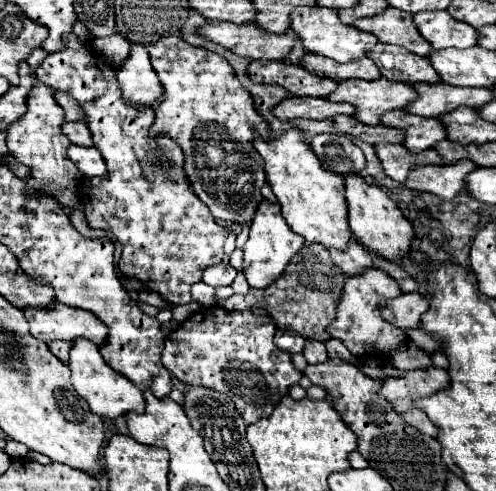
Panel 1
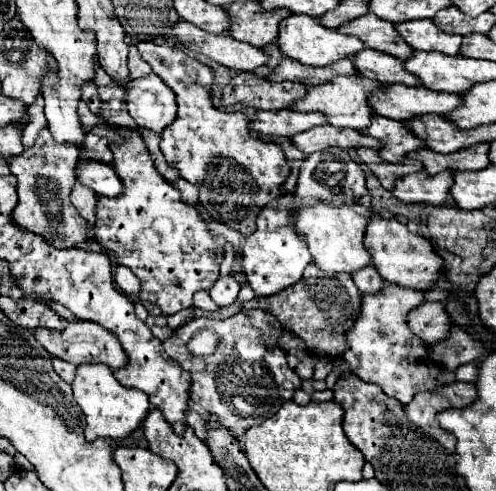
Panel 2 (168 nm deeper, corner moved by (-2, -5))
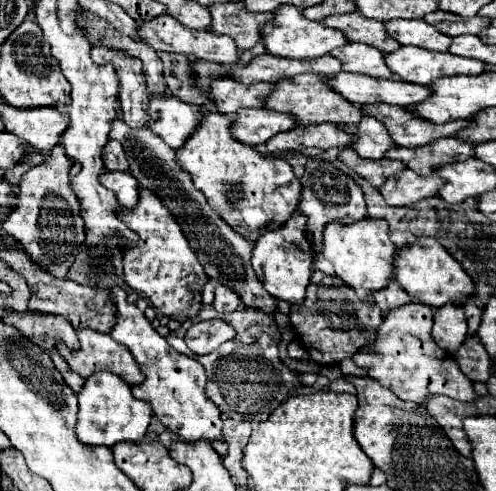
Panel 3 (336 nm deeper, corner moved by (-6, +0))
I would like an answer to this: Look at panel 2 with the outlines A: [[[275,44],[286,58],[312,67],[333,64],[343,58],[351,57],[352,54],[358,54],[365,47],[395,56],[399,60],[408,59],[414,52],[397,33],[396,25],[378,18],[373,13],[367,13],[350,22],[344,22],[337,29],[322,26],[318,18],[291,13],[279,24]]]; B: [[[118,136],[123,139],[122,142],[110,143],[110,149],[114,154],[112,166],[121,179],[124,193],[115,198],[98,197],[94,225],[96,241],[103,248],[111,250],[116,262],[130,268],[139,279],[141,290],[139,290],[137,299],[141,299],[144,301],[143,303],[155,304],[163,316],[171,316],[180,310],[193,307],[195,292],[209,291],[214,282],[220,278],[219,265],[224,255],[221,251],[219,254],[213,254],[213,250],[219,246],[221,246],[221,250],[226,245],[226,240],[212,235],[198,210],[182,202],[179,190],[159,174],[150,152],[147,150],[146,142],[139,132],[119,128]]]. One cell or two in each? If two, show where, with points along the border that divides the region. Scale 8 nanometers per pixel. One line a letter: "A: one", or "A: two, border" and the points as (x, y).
A: two, border (335, 29), (340, 33), (355, 35), (366, 46)
B: one

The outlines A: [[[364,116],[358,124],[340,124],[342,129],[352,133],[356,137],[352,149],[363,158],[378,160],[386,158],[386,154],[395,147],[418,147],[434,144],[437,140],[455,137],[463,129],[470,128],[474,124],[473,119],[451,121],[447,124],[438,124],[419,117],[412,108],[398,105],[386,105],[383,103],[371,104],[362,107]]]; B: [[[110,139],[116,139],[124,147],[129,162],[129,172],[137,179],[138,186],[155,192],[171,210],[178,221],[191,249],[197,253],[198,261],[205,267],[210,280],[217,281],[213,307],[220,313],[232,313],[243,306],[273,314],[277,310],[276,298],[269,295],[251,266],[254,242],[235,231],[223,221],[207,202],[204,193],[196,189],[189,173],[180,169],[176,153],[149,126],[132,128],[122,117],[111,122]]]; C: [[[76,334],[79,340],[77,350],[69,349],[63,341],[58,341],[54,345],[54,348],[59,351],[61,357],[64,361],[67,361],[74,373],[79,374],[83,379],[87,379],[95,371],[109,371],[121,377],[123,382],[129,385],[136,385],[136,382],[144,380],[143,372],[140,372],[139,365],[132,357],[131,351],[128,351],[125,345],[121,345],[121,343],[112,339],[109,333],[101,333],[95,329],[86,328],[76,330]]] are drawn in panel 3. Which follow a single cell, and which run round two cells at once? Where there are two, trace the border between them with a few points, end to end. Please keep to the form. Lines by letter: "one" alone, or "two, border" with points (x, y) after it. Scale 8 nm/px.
A: two, border (364, 116), (371, 114), (380, 120), (392, 140), (398, 146)
B: two, border (218, 283), (225, 284), (233, 289), (238, 294), (243, 305)
C: one

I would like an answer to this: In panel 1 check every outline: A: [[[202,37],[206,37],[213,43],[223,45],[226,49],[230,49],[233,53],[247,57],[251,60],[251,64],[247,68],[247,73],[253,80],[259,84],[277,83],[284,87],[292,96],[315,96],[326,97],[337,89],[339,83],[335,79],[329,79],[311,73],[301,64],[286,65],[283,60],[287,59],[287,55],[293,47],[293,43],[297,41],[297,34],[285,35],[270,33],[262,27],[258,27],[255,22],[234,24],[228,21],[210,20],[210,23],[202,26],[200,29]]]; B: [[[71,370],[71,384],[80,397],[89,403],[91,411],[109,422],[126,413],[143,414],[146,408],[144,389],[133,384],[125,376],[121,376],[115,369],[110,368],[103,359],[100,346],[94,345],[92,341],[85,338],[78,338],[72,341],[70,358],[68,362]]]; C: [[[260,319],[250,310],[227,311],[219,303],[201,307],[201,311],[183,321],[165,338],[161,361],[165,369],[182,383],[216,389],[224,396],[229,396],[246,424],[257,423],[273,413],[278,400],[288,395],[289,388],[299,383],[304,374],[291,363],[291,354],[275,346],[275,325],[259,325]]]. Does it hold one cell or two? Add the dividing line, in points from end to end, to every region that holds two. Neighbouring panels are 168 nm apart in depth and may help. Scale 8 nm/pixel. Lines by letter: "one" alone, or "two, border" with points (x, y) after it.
A: two, border (252, 60), (258, 58), (262, 60), (282, 60)
B: one
C: one

